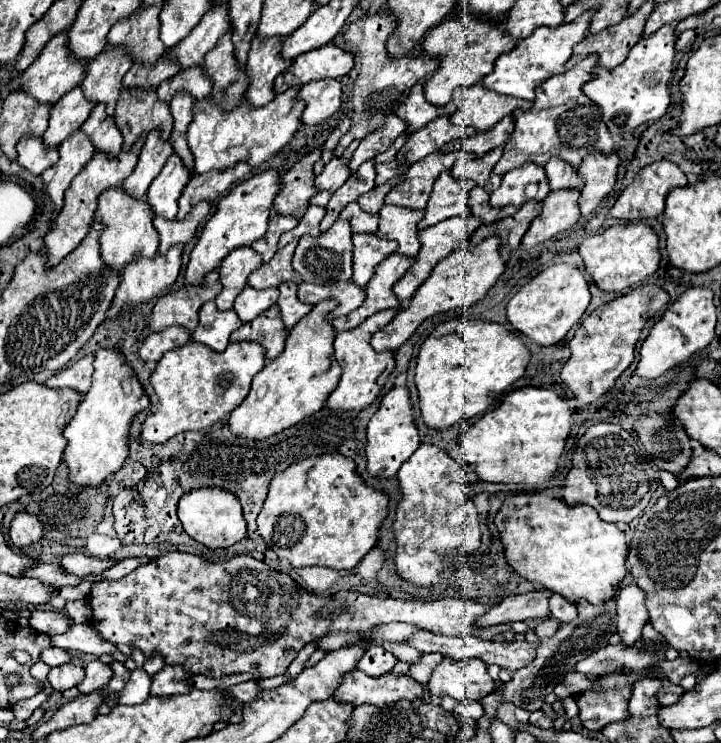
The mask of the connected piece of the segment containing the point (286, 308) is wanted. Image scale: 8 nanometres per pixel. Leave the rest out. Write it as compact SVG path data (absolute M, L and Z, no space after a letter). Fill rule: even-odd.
M281 282L279 284L279 308L281 308L281 314L283 314L283 322L285 322L285 328L291 330L313 306L311 304L303 304L299 298L297 298L297 284L295 282Z

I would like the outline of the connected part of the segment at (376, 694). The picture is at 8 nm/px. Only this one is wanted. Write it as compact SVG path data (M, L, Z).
M353 672L353 706L369 702L373 706L385 708L397 704L399 700L417 702L425 694L425 686L415 682L407 674L385 674L371 677L364 672Z

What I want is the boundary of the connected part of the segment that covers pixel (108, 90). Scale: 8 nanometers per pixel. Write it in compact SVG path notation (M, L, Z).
M105 48L101 54L97 54L89 66L87 76L81 82L81 88L89 100L105 102L107 114L111 116L115 112L115 104L119 98L119 92L123 88L123 76L131 68L131 58L127 56L125 48Z

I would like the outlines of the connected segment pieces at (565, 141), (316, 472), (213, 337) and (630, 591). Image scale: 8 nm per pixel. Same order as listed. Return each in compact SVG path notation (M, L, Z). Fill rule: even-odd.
M591 54L585 60L581 60L573 70L555 74L553 78L545 80L541 88L537 88L537 98L529 110L513 112L515 132L505 144L505 152L501 160L495 164L493 172L505 174L513 168L519 168L525 162L543 166L551 156L561 156L563 160L573 164L573 168L577 168L589 152L613 150L613 140L607 126L601 120L601 110L593 108L593 102L583 94L583 86L595 76L595 64L597 54Z
M341 454L309 456L293 462L283 472L277 472L269 484L267 500L259 512L257 526L267 546L279 556L287 558L293 568L301 566L327 566L333 570L353 570L363 556L375 546L379 528L387 518L389 496L367 486L355 472L355 462Z
M209 300L199 310L199 326L193 332L193 340L213 348L215 352L221 352L229 344L229 336L233 330L237 330L243 322L239 320L235 310L217 310L215 300Z
M637 584L621 588L617 598L617 632L621 634L623 644L635 644L647 622L649 612L645 606L645 592Z

